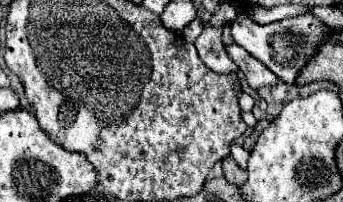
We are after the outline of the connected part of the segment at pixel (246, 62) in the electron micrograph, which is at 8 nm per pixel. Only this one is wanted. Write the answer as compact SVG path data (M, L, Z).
M230 44L226 48L228 56L238 64L238 68L244 72L248 84L252 90L260 90L262 86L276 86L280 80L274 72L270 72L262 62L258 62L256 58L252 58L244 48L240 48L238 44Z

